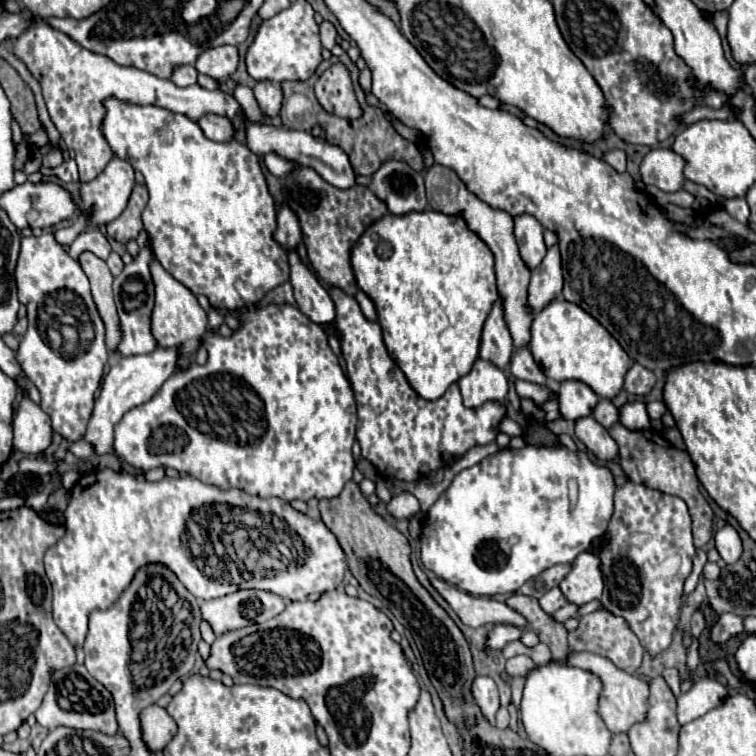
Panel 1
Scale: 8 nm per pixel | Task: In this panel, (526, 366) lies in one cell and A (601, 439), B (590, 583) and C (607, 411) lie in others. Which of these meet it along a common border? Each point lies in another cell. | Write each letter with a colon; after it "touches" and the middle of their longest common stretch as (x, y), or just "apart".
A: apart
B: apart
C: apart

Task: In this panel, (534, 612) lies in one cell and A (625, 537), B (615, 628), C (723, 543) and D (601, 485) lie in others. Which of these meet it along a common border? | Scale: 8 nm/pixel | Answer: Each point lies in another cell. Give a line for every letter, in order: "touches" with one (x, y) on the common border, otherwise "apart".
A: apart
B: touches (567, 641)
C: apart
D: touches (511, 594)

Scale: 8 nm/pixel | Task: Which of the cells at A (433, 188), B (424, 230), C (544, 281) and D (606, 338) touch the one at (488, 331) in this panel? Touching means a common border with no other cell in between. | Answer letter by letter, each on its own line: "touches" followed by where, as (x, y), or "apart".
A: touches (505, 323)
B: touches (483, 326)
C: apart
D: apart

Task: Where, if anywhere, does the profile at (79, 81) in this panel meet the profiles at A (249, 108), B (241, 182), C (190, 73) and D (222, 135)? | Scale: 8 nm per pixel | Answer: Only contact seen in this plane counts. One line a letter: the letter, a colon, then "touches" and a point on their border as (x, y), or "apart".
A: touches (237, 103)
B: touches (139, 105)
C: touches (180, 85)
D: touches (206, 115)

